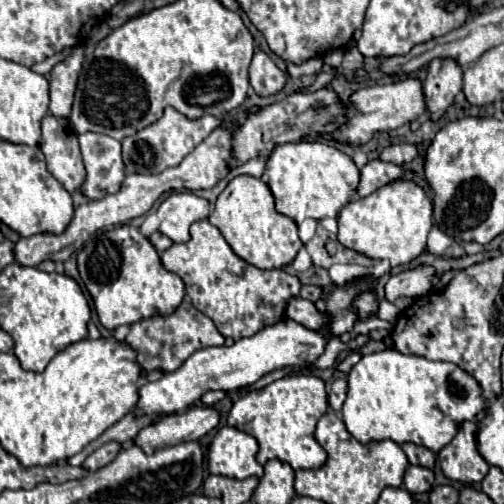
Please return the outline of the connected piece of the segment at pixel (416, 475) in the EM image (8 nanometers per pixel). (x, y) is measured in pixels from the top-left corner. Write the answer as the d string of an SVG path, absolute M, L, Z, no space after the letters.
M410 465L404 475L404 487L416 495L416 493L430 493L434 487L434 473L426 467Z

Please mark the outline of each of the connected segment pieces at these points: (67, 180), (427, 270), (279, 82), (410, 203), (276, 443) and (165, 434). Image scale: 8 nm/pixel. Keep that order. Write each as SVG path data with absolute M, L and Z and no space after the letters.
M46 115L42 121L40 149L46 155L48 171L62 183L62 187L68 193L78 191L86 179L86 171L78 147L78 137L70 121Z
M418 267L412 271L404 271L400 275L392 275L384 285L384 299L394 303L400 297L410 299L424 297L432 287L432 279L434 279L432 267Z
M256 49L250 63L250 85L260 97L276 95L286 85L286 73L280 71L264 51Z
M402 179L384 185L382 189L374 191L368 197L356 197L338 215L338 241L344 247L354 249L370 259L388 259L392 267L412 263L418 255L422 255L426 251L426 239L430 229L432 229L432 199L422 187Z
M288 375L272 381L264 389L246 393L240 397L228 413L228 425L252 435L260 451L256 455L258 463L264 465L270 459L280 459L298 469L322 467L328 453L320 443L316 443L314 431L318 419L328 411L328 393L322 379L314 375Z
M192 407L184 413L164 415L160 423L144 427L138 437L136 445L140 445L146 453L154 449L176 445L190 439L200 439L220 423L220 413L212 407Z

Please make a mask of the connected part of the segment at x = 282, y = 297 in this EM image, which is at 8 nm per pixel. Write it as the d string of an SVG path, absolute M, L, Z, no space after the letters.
M208 219L194 223L190 235L188 243L174 243L160 259L168 271L184 281L192 305L208 315L224 337L244 339L256 335L260 327L280 323L280 319L286 317L284 311L288 309L288 299L300 297L302 283L296 275L282 269L262 271L246 263L232 251L222 233Z

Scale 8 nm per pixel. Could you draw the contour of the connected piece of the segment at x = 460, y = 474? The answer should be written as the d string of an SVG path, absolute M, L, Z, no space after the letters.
M462 423L456 437L438 453L438 461L448 479L464 485L480 483L490 465L476 449L476 423Z

